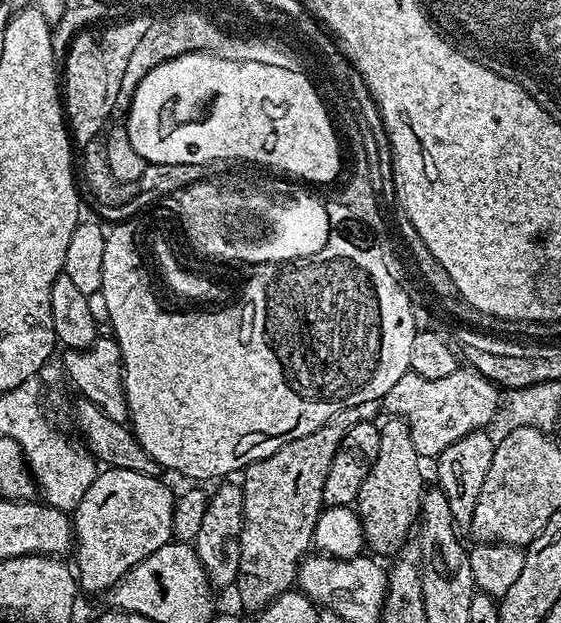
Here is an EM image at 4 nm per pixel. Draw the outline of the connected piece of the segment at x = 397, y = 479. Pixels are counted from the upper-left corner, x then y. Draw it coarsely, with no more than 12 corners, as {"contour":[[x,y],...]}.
{"contour":[[405,420],[380,425],[355,511],[378,557],[401,551],[421,509],[422,457]]}

